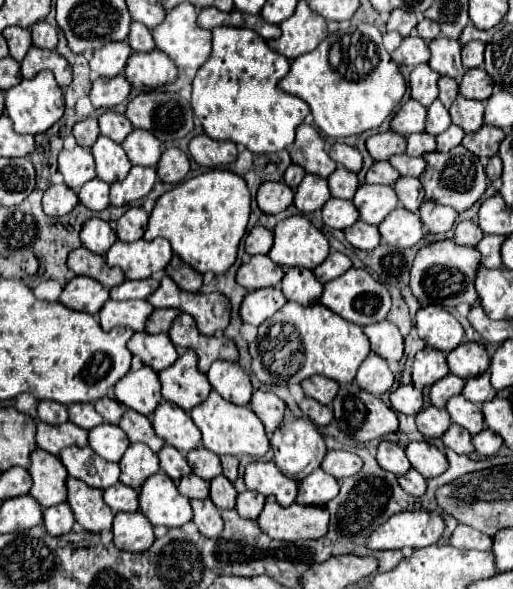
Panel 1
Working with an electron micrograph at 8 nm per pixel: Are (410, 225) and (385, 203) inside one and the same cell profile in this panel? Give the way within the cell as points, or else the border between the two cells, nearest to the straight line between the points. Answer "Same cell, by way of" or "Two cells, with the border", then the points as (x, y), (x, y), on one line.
Two cells, with the border (378, 225), (399, 205)

